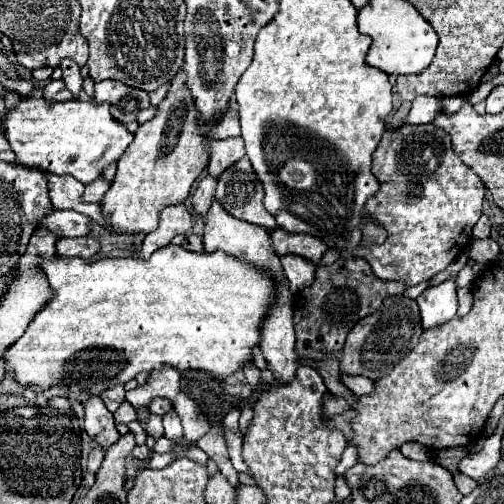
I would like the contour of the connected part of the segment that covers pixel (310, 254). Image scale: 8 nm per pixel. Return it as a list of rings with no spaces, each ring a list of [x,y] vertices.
[[[275,229],[271,233],[271,241],[279,257],[293,253],[293,255],[305,257],[307,261],[319,263],[323,253],[327,251],[323,249],[323,241],[319,241],[317,237],[307,237],[301,233],[283,233],[283,229]]]

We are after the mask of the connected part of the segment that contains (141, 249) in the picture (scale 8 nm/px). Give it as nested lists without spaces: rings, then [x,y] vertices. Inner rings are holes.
[[[183,203],[165,207],[159,213],[159,227],[145,235],[139,247],[129,247],[129,251],[139,259],[149,259],[157,249],[171,243],[171,239],[179,233],[187,233],[193,227],[193,215],[187,211]]]

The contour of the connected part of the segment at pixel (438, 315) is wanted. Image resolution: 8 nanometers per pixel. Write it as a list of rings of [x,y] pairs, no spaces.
[[[445,281],[429,287],[421,297],[417,297],[421,309],[423,327],[435,327],[457,313],[457,285],[453,281]]]

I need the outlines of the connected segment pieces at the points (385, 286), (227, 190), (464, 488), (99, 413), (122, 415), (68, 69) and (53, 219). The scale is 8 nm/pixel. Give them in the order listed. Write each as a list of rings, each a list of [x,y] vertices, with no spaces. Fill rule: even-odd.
[[[341,257],[339,261],[317,269],[315,283],[305,289],[305,299],[301,299],[305,305],[301,305],[301,301],[295,305],[293,325],[297,335],[297,355],[317,363],[317,373],[323,377],[327,391],[341,397],[355,397],[339,381],[339,353],[343,351],[345,337],[353,325],[365,315],[371,315],[385,297],[401,295],[405,289],[407,285],[403,285],[403,281],[379,281],[365,259]]]
[[[241,157],[219,175],[215,199],[237,219],[261,225],[267,231],[277,227],[275,217],[263,205],[263,185],[247,157]]]
[[[455,475],[453,477],[455,479],[455,485],[457,485],[457,489],[459,489],[459,493],[461,495],[469,495],[475,487],[477,487],[477,481],[475,479],[471,479],[471,477],[467,477],[467,475]]]
[[[91,397],[85,403],[85,431],[105,449],[119,441],[119,433],[113,423],[113,413],[103,405],[99,397]]]
[[[127,401],[115,413],[115,423],[129,423],[129,421],[135,421],[135,419],[137,419],[137,413]]]
[[[67,59],[67,61],[61,61],[59,67],[61,67],[61,71],[63,71],[65,87],[67,87],[71,93],[79,95],[81,85],[83,85],[83,77],[81,77],[81,73],[79,73],[79,65],[75,65],[75,61]]]
[[[55,209],[51,215],[41,219],[39,227],[47,227],[59,237],[83,237],[83,235],[89,235],[91,223],[93,221],[83,213],[77,213],[71,209],[65,209],[65,211]]]

